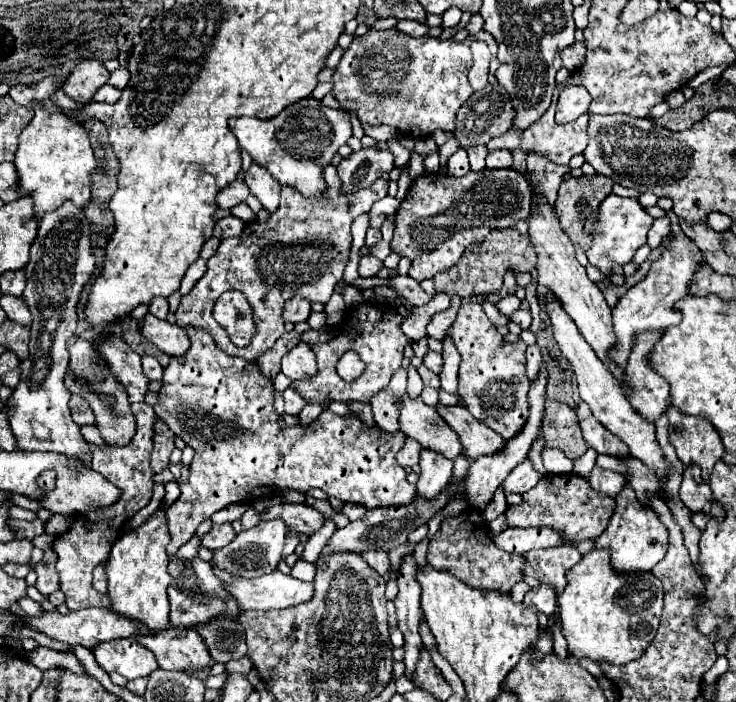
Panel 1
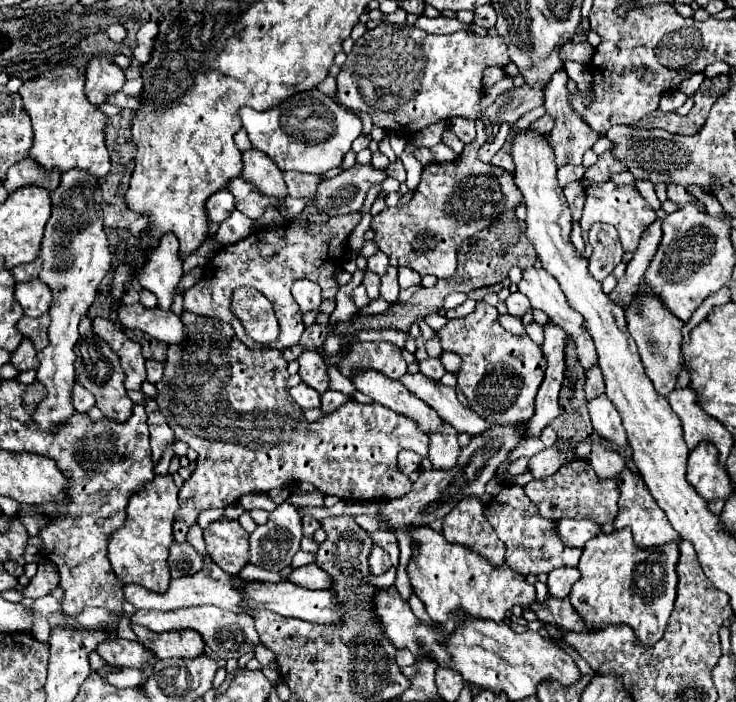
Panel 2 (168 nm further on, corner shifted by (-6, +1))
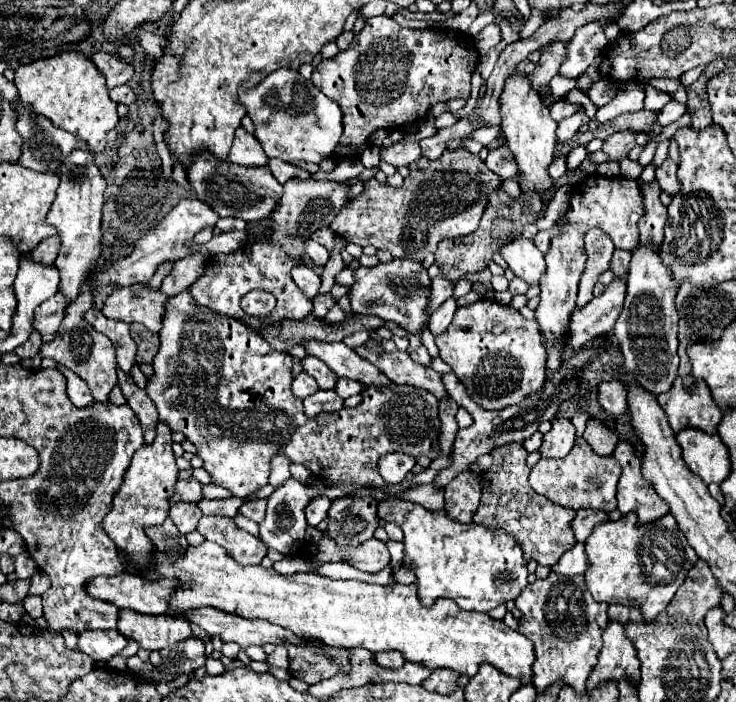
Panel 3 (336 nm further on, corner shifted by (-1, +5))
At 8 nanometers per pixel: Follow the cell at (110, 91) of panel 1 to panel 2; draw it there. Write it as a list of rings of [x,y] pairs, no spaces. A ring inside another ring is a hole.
[[[124,92],[112,94],[112,96],[108,98],[108,102],[114,104],[114,106],[118,106],[118,108],[122,108],[122,110],[138,110],[138,104],[140,104],[138,98],[128,96],[128,94],[124,94]]]

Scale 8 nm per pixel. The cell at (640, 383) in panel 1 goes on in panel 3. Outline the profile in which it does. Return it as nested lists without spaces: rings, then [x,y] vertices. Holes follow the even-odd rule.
[[[637,246],[633,250],[629,276],[627,276],[627,296],[621,316],[615,322],[613,336],[617,338],[621,352],[625,356],[625,366],[635,376],[635,380],[653,394],[661,394],[671,388],[677,378],[679,356],[677,356],[677,308],[675,308],[677,286],[669,268],[661,264],[657,252],[649,246]]]

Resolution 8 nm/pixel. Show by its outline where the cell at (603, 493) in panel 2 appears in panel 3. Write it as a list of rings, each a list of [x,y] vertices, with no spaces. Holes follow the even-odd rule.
[[[579,438],[573,450],[565,458],[539,460],[529,474],[529,484],[537,494],[545,496],[547,500],[563,508],[571,508],[571,510],[593,508],[593,510],[611,512],[617,508],[615,492],[617,492],[619,476],[621,476],[621,468],[613,456],[597,456],[589,448],[589,444],[583,438]]]

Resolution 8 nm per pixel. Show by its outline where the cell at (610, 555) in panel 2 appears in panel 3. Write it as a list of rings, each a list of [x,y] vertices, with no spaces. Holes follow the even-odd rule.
[[[627,514],[617,522],[599,524],[585,542],[589,568],[585,572],[585,588],[597,602],[623,604],[639,608],[647,622],[653,622],[671,602],[673,594],[687,576],[687,570],[697,562],[697,554],[677,532],[671,514],[665,514],[655,524],[637,526],[635,514]]]

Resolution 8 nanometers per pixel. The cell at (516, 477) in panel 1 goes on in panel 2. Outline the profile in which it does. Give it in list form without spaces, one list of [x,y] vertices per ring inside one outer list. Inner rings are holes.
[[[550,446],[550,448],[544,448],[542,452],[534,454],[530,458],[530,472],[534,474],[534,478],[546,478],[546,476],[552,476],[554,472],[558,472],[560,468],[564,466],[564,458],[560,456],[558,452],[558,446]]]

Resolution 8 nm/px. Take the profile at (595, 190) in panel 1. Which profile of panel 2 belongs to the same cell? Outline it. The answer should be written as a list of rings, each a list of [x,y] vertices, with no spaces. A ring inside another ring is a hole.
[[[608,150],[608,152],[600,154],[598,162],[586,170],[586,180],[590,180],[592,184],[600,184],[600,182],[608,180],[612,174],[624,172],[624,170],[628,170],[626,164],[622,164],[620,160],[614,160],[614,152]]]

